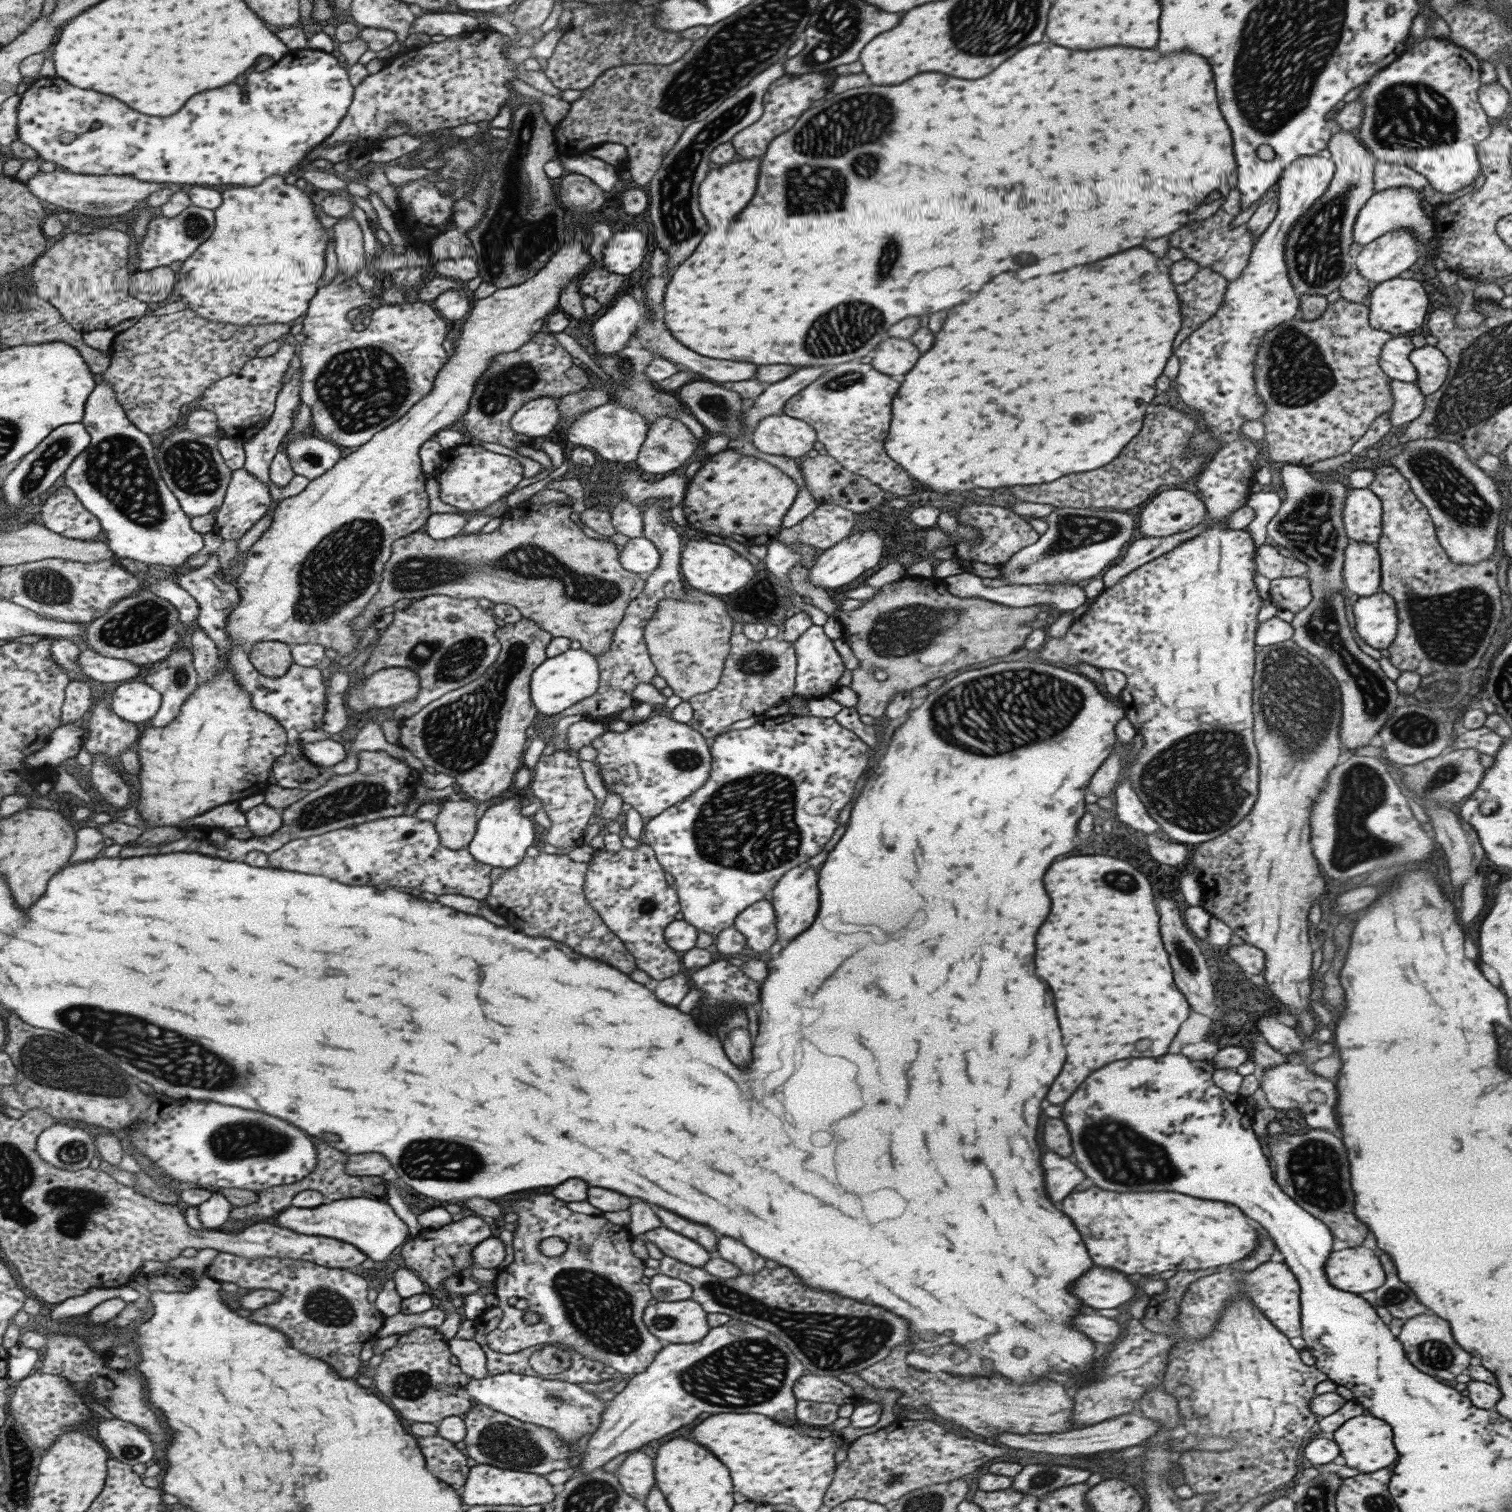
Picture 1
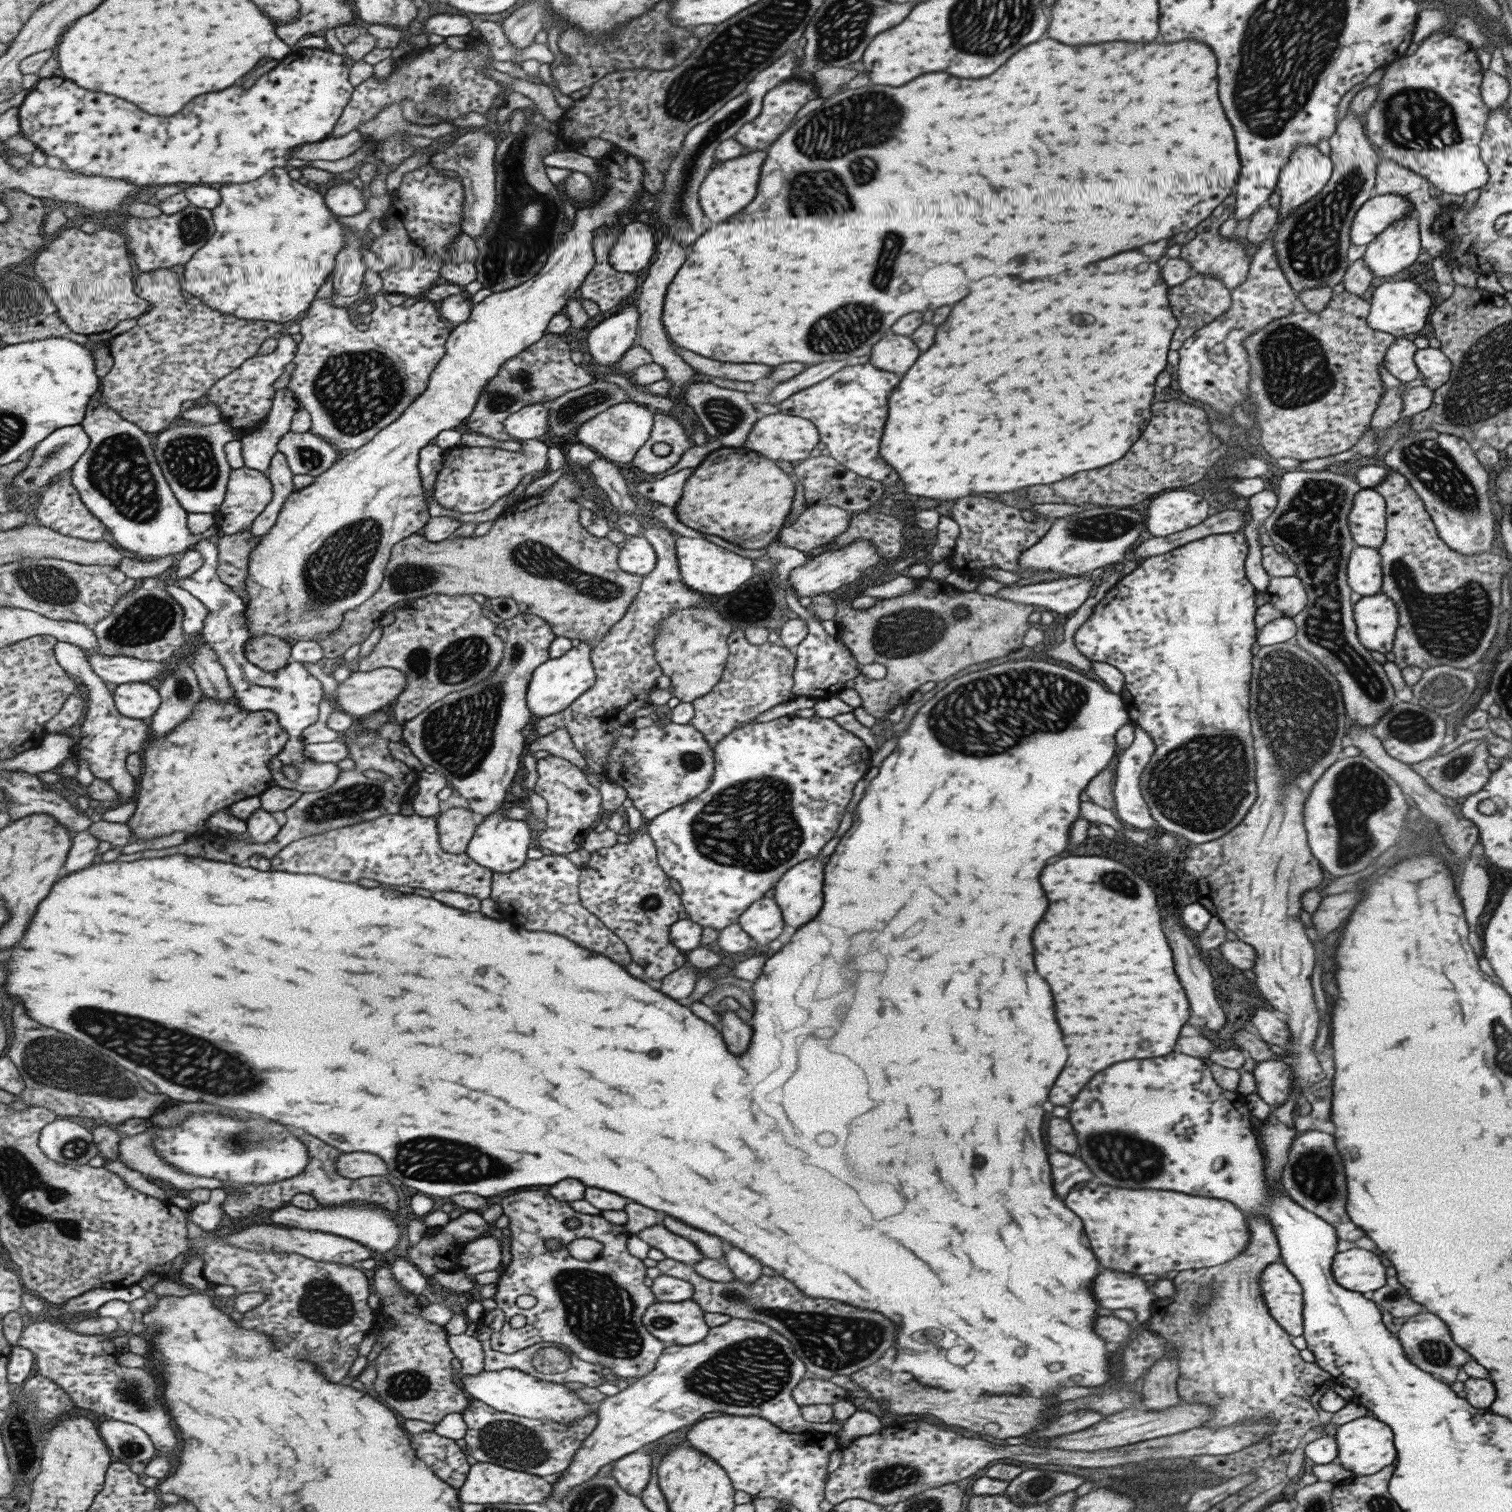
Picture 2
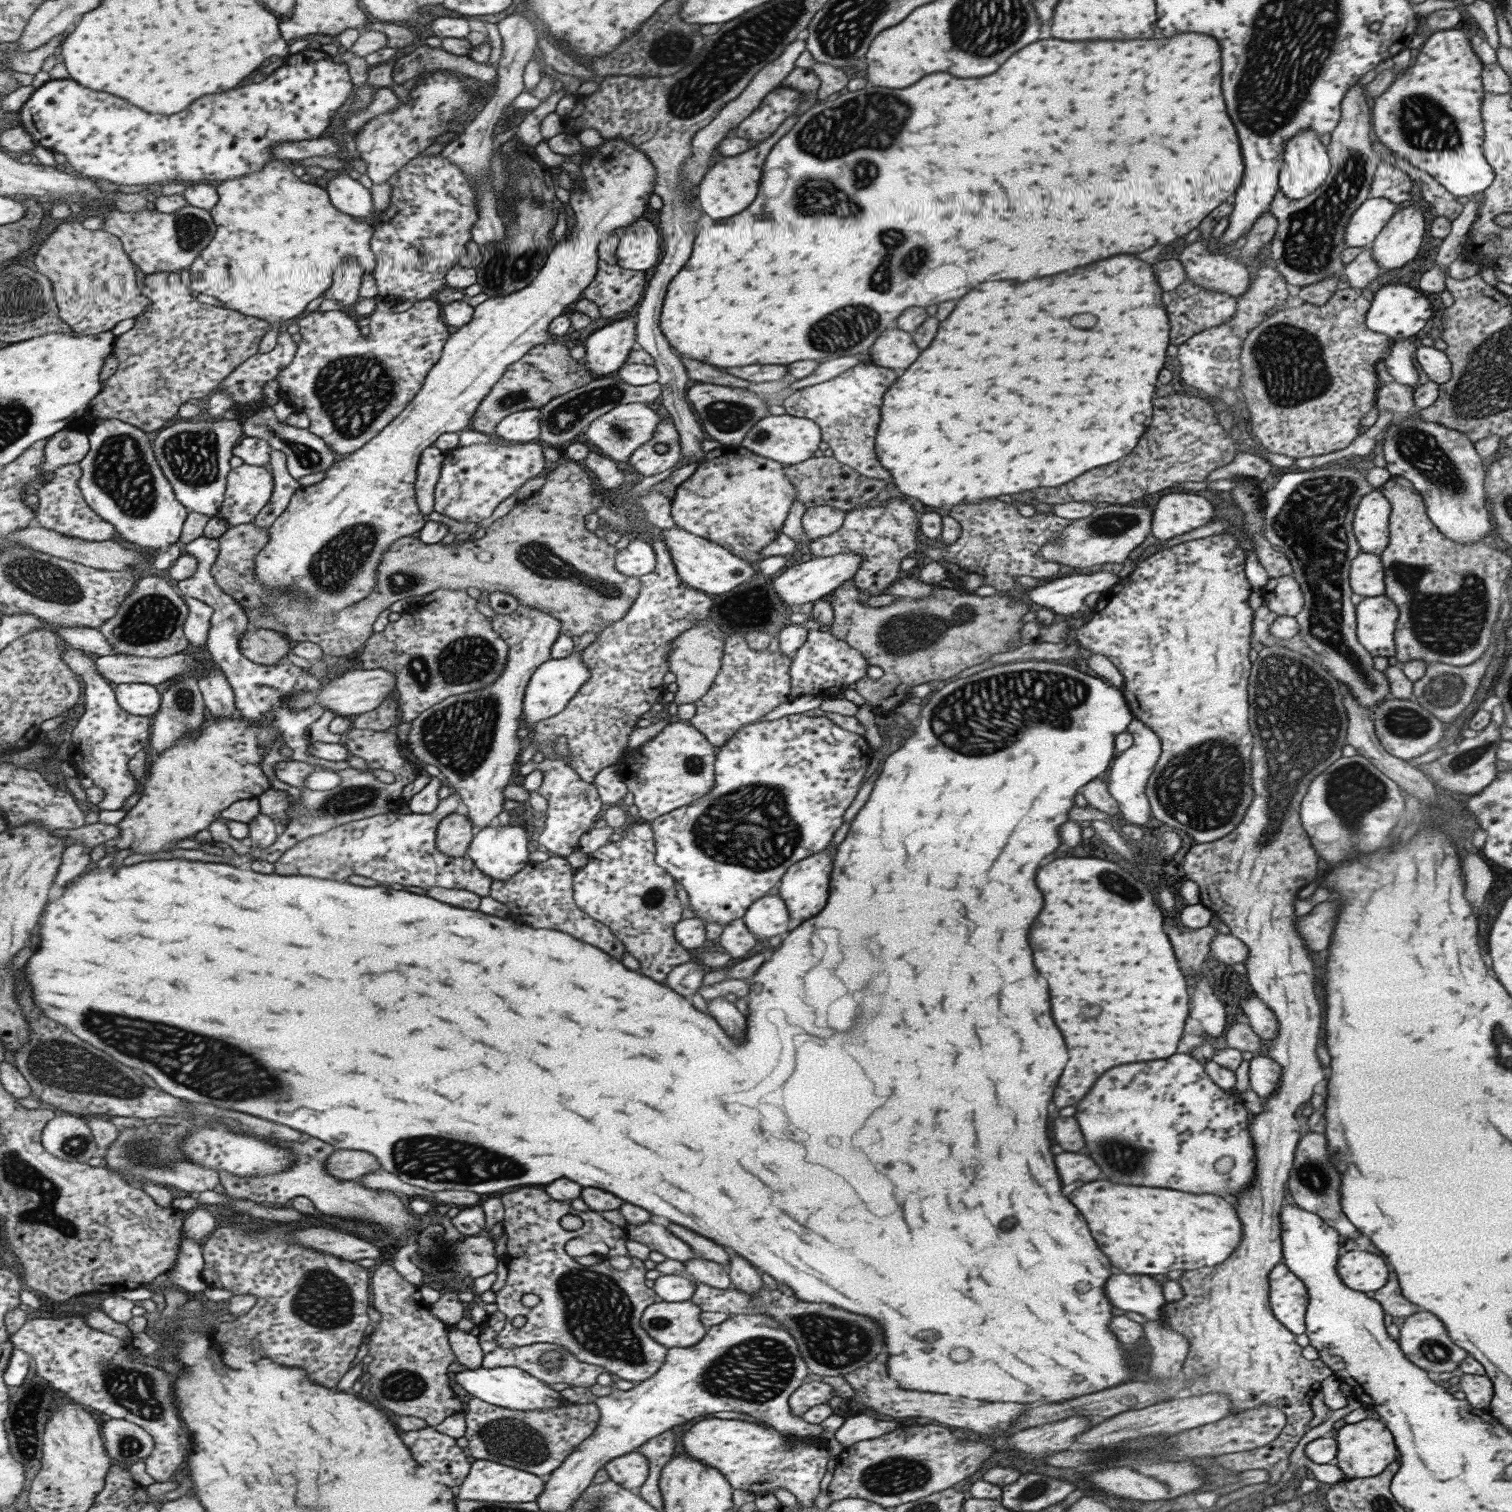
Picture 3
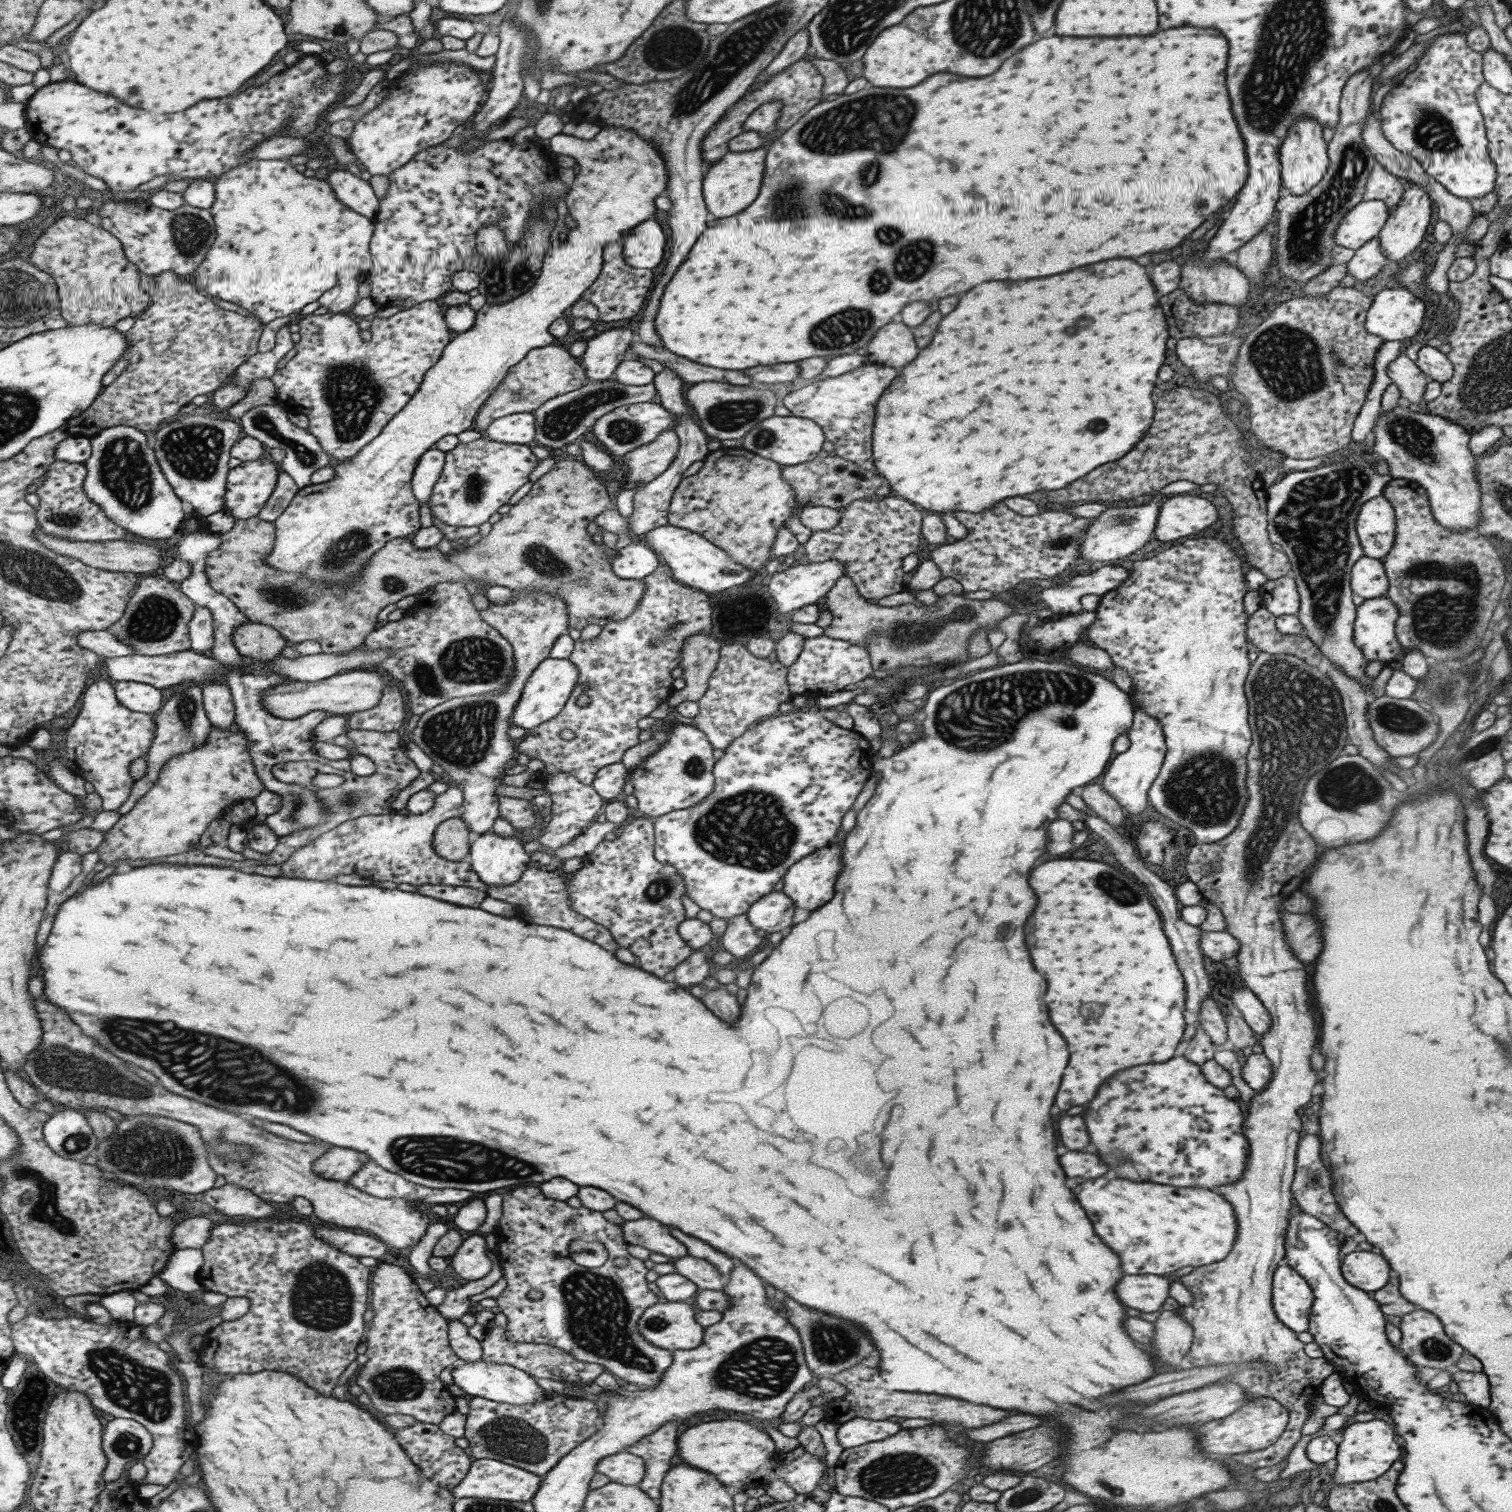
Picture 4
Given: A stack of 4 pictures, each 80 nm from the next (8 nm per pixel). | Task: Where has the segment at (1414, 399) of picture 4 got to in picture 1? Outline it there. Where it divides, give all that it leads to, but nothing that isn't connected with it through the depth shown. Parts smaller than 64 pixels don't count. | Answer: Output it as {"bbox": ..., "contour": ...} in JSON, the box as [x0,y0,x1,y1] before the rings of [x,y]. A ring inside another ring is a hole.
{"bbox":[1378,336,1416,383],"contour":[[[1392,336],[1383,344],[1379,353],[1378,365],[1387,378],[1413,383],[1416,379],[1414,366],[1409,362],[1411,350],[1410,337]]]}

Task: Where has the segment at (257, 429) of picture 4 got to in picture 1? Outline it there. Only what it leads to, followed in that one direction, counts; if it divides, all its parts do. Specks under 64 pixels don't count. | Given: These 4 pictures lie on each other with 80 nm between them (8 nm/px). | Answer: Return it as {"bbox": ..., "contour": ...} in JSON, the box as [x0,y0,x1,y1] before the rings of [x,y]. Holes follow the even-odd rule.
{"bbox":[283,431,343,480],"contour":[[[313,431],[307,437],[296,436],[283,445],[296,474],[315,480],[323,476],[343,458],[339,445]]]}

